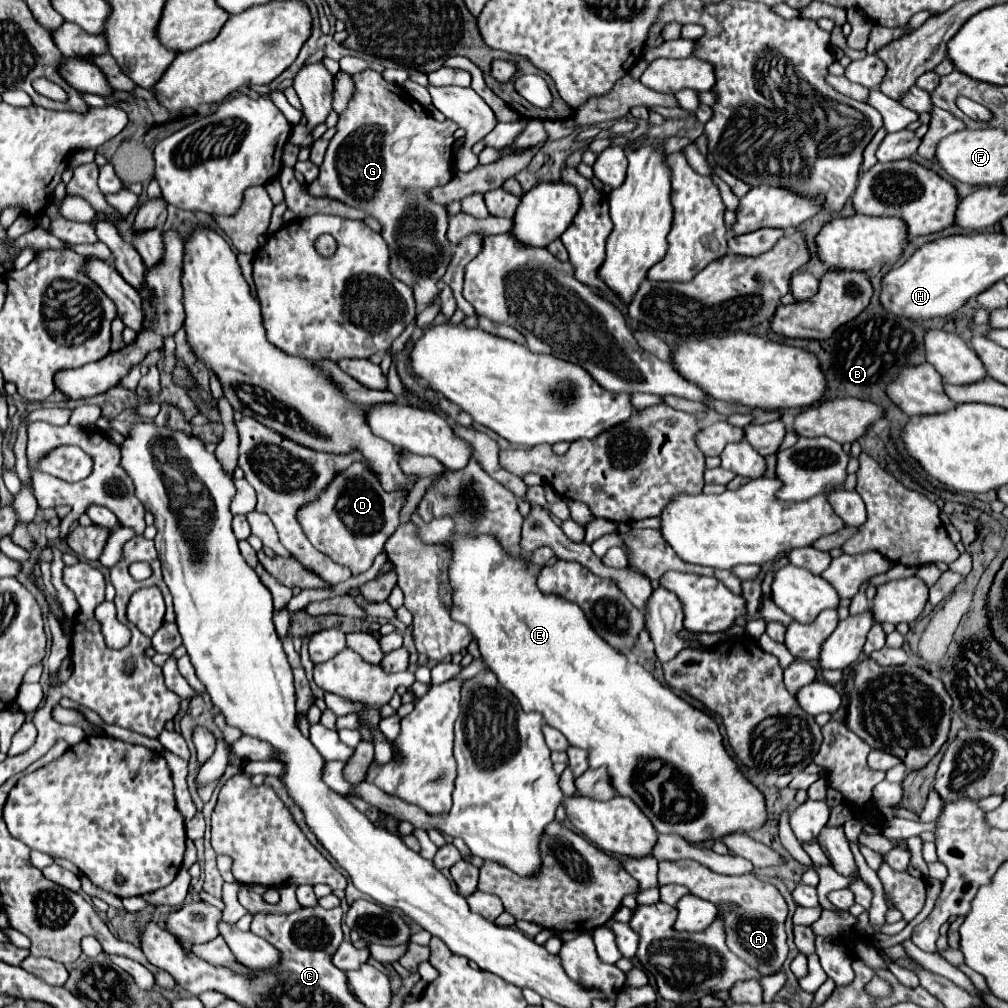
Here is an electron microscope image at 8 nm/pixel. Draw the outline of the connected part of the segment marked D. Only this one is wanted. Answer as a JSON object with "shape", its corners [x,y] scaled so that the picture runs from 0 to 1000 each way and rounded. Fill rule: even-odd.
{"shape":[[[351,458],[341,468],[333,470],[325,480],[325,486],[296,506],[296,518],[313,546],[329,554],[331,558],[347,563],[347,567],[363,567],[371,554],[381,546],[383,536],[395,524],[395,508],[403,500],[405,486],[383,488],[377,476],[363,458]]]}

